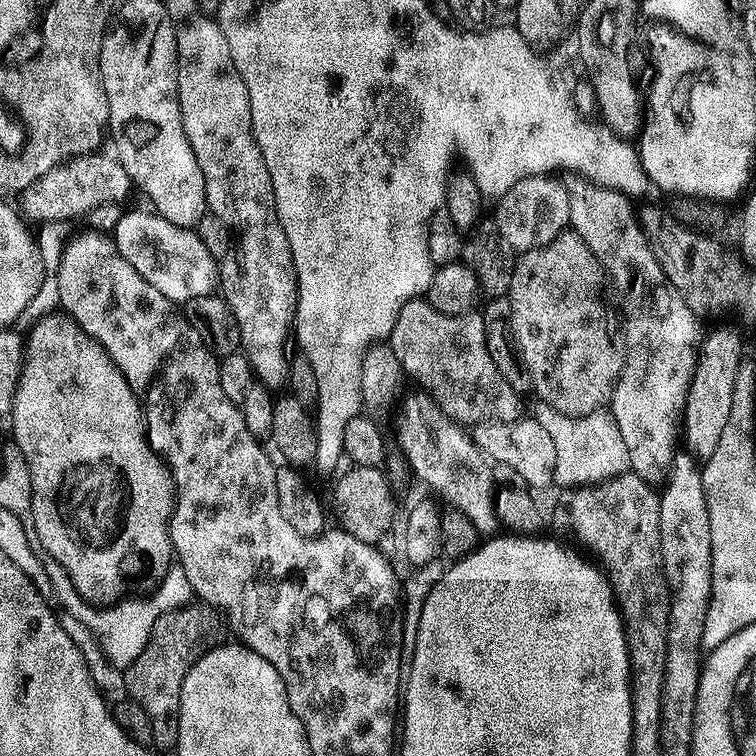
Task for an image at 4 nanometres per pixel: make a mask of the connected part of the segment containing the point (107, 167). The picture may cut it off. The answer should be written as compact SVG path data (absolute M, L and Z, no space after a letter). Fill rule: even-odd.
M93 154L91 156L80 156L76 160L67 160L60 164L54 170L42 174L40 180L36 180L24 192L19 193L18 208L29 221L36 220L40 224L59 225L60 220L76 220L79 216L84 216L87 212L96 212L99 208L104 208L107 204L120 204L127 198L131 192L134 192L134 185L126 174L126 170L121 166L120 161L111 155L100 156Z

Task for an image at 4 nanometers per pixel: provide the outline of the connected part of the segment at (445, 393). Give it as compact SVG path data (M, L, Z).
M413 298L407 300L402 306L402 310L398 314L398 318L391 321L390 328L392 328L392 333L390 333L389 336L386 336L386 343L394 350L394 354L398 358L400 367L404 369L405 373L407 373L411 379L413 376L414 379L422 383L419 385L422 385L433 397L435 397L437 404L440 405L440 409L442 409L451 420L455 420L456 423L461 426L471 426L473 424L481 424L483 420L514 422L515 420L521 419L521 393L515 392L515 390L510 386L510 382L506 382L506 378L502 378L502 374L498 374L498 366L494 366L494 358L490 358L490 350L486 350L486 330L484 329L484 317L479 311L473 310L467 312L465 316L447 316L438 310L434 310L434 306L429 304L427 299Z

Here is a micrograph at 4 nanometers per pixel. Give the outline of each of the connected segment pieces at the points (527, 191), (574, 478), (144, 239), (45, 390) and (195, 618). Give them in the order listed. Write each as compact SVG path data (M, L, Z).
M555 175L531 176L522 178L522 182L514 182L510 190L500 192L500 201L496 204L496 220L494 219L495 231L499 232L500 239L513 253L529 252L538 246L546 246L554 238L558 238L561 232L569 227L570 218L570 198L567 187L563 183L556 181Z
M540 404L534 412L534 419L550 434L554 441L555 483L567 490L581 486L601 484L611 476L621 476L629 471L626 445L611 411L601 410L589 416L567 416L558 414L549 404Z
M147 211L128 212L117 222L114 239L118 254L122 254L154 290L174 302L213 295L220 283L220 269L210 250L206 250L199 231L179 228L174 222L157 216L155 211Z
M57 310L51 312L50 315L44 316L38 321L37 324L31 325L29 336L26 336L26 347L24 350L24 367L20 374L20 385L16 388L16 403L13 404L10 413L10 421L12 420L12 436L17 448L24 456L24 465L28 467L28 473L30 474L30 482L32 483L32 513L34 514L34 530L38 530L38 542L44 547L44 552L50 554L50 558L54 558L54 562L58 562L58 566L62 566L66 570L66 574L70 574L70 580L72 585L76 587L76 593L87 600L89 604L93 606L107 606L115 604L117 600L125 599L129 595L128 587L137 580L140 584L149 584L149 586L155 585L157 582L163 580L165 574L168 573L169 568L174 564L174 553L172 550L172 539L168 533L168 523L172 517L172 507L176 504L176 483L172 481L172 470L168 467L167 463L162 459L159 452L152 447L148 442L148 433L146 431L146 425L144 423L144 410L142 407L142 401L137 396L135 390L130 387L128 380L118 370L118 366L114 361L106 354L106 350L101 344L94 338L90 338L90 334L86 334L78 326L78 322L72 319L71 316L65 314L63 311Z
M189 602L182 608L175 608L154 622L146 650L142 650L142 654L138 654L138 658L134 658L132 665L124 672L130 699L146 710L154 725L154 745L157 749L175 749L182 682L186 682L186 674L190 674L190 666L194 666L198 658L202 658L210 649L220 647L225 639L224 628L226 632L225 617L211 604Z

